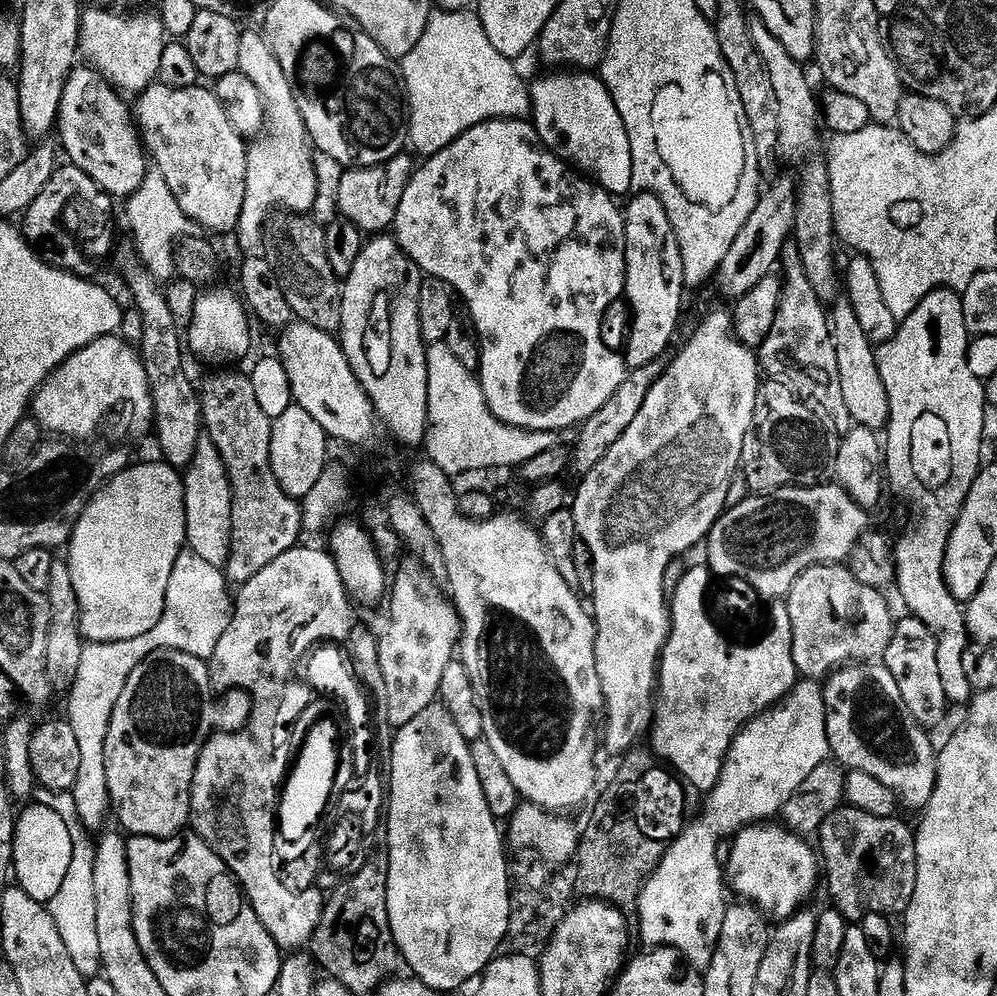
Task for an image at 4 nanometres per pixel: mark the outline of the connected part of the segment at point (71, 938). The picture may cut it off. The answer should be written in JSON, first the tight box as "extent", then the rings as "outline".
{"extent":[34,787,102,978],"outline":[[[37,787],[34,792],[35,803],[50,806],[54,814],[62,814],[62,822],[70,829],[70,838],[74,842],[74,858],[70,870],[66,874],[66,882],[62,882],[62,890],[58,890],[54,901],[54,915],[58,934],[64,936],[66,950],[70,950],[70,958],[74,958],[74,966],[86,978],[101,975],[102,949],[98,946],[98,902],[94,898],[94,862],[96,846],[94,836],[79,817],[78,807],[72,792],[55,792],[49,788]]]}

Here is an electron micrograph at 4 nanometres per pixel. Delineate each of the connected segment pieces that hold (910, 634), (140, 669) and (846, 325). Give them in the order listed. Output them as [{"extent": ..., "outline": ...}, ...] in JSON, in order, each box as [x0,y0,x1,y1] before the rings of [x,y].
[{"extent":[882,616,948,728],"outline":[[[906,616],[906,619],[895,625],[882,662],[899,684],[903,701],[906,702],[907,710],[915,718],[916,723],[924,728],[931,728],[930,726],[940,723],[948,710],[948,703],[942,678],[939,677],[937,644],[932,631],[916,617]]]},{"extent":[105,652,254,840],"outline":[[[155,652],[129,674],[110,718],[108,744],[105,747],[111,811],[120,819],[119,827],[125,833],[165,840],[168,836],[181,835],[189,827],[194,770],[204,743],[214,734],[244,731],[254,711],[251,695],[243,690],[225,691],[221,700],[216,700],[212,691],[211,667],[194,654],[185,652]]]},{"extent":[830,298,888,430],"outline":[[[847,298],[837,299],[834,307],[836,309],[831,309],[830,312],[830,327],[838,354],[838,374],[842,378],[842,398],[846,398],[846,406],[850,410],[853,421],[859,427],[873,430],[887,429],[888,395],[876,365],[876,348],[866,338],[866,330],[862,330],[862,322],[858,322],[858,314],[854,314],[852,303]]]}]

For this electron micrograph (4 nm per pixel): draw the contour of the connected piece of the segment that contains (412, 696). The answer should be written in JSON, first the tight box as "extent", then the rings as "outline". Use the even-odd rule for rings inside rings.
{"extent":[378,563,462,730],"outline":[[[421,563],[406,564],[395,569],[394,579],[390,584],[392,605],[388,608],[388,625],[385,626],[384,633],[380,632],[378,636],[378,659],[381,662],[382,677],[385,679],[387,691],[386,720],[388,724],[392,723],[393,729],[396,730],[414,722],[414,718],[422,714],[422,710],[426,710],[429,704],[439,697],[442,674],[446,674],[446,666],[454,662],[462,635],[460,611],[446,595],[445,589],[433,579],[431,573]]]}

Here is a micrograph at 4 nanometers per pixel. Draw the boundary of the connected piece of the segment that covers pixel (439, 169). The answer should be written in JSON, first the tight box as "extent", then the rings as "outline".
{"extent":[394,118,626,433],"outline":[[[521,118],[518,120],[487,120],[478,126],[474,126],[470,130],[466,130],[466,134],[462,134],[450,146],[446,146],[441,152],[435,152],[433,156],[427,157],[423,161],[424,165],[417,167],[412,173],[412,181],[406,186],[406,194],[402,194],[402,206],[398,206],[398,214],[396,215],[396,223],[394,225],[394,238],[400,243],[402,249],[411,260],[420,267],[421,273],[427,274],[434,279],[440,279],[448,284],[448,287],[454,290],[457,297],[460,296],[468,303],[468,312],[472,315],[470,319],[471,327],[475,329],[475,334],[479,339],[480,345],[480,364],[478,369],[478,379],[486,402],[490,406],[490,410],[501,420],[503,424],[509,424],[515,428],[521,428],[527,432],[555,432],[563,433],[563,428],[575,429],[577,426],[583,425],[584,421],[591,419],[592,416],[598,414],[604,406],[606,406],[618,389],[622,386],[626,377],[626,360],[623,355],[620,356],[616,352],[611,352],[608,349],[608,344],[604,341],[604,336],[600,333],[600,327],[604,324],[604,315],[608,312],[608,307],[615,302],[616,299],[621,299],[624,296],[624,283],[626,282],[626,234],[624,233],[624,213],[617,197],[611,196],[609,192],[600,187],[599,184],[585,178],[575,168],[567,165],[564,161],[559,160],[556,155],[549,150],[540,140],[540,135],[536,133],[535,124],[527,119]]]}

